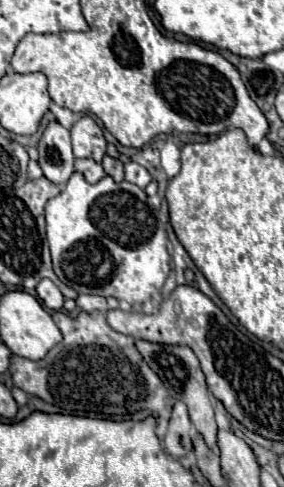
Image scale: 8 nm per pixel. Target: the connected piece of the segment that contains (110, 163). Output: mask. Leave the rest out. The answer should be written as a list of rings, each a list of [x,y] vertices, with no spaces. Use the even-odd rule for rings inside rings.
[[[105,155],[101,165],[103,165],[105,173],[107,173],[109,177],[113,177],[117,183],[121,183],[121,181],[123,181],[123,163],[121,163],[119,159],[113,159],[113,157]]]

